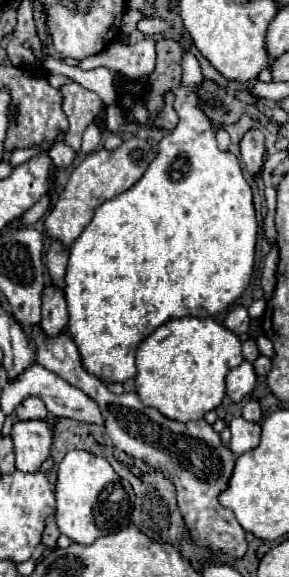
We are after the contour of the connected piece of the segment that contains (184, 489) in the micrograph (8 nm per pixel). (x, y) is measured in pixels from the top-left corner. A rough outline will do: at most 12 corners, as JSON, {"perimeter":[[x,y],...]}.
{"perimeter":[[30,333],[38,363],[96,401],[114,447],[172,479],[190,539],[244,557],[218,495],[236,457],[204,419],[110,393],[68,333]]}

